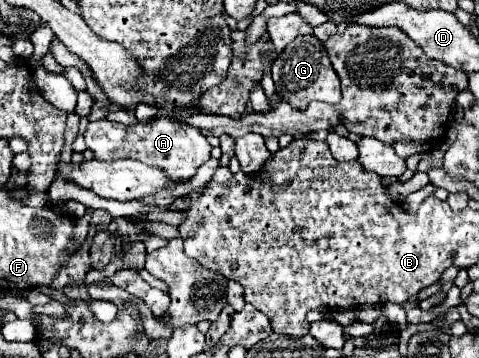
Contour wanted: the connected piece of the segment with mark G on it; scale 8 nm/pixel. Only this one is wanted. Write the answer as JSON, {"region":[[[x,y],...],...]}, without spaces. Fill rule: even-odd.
{"region":[[[303,35],[297,37],[293,43],[289,43],[275,59],[271,73],[279,95],[295,109],[305,109],[311,101],[323,101],[323,103],[341,101],[339,77],[327,57],[327,51],[323,49],[323,43],[315,35]]]}

